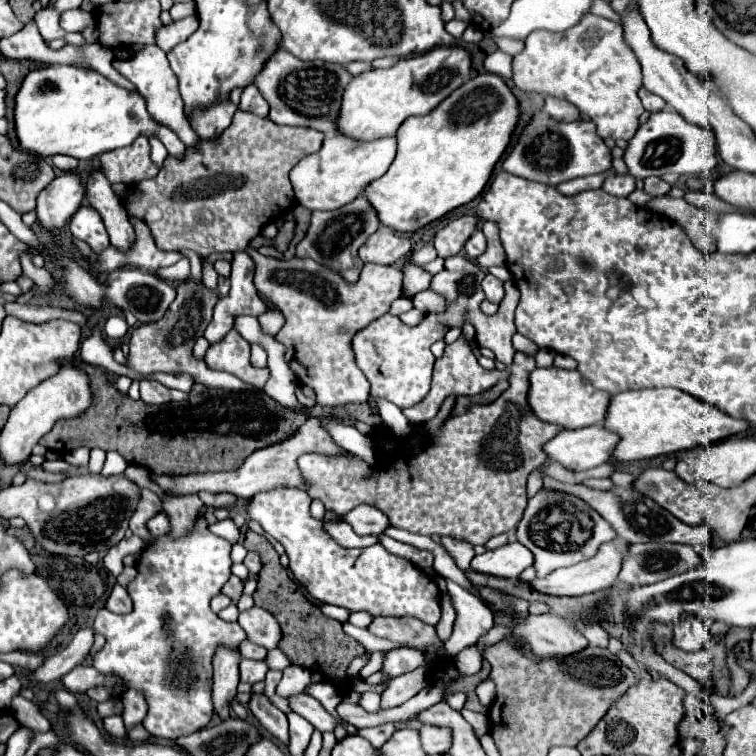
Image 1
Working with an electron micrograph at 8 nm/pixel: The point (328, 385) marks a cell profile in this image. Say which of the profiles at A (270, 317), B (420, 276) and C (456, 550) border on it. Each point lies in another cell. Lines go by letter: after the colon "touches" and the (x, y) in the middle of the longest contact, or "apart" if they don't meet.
A: touches (283, 317)
B: touches (401, 282)
C: apart

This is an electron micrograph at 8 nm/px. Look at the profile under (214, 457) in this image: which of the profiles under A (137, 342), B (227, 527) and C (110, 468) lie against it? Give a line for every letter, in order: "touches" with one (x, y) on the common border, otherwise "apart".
A: touches (226, 389)
B: apart
C: touches (119, 453)

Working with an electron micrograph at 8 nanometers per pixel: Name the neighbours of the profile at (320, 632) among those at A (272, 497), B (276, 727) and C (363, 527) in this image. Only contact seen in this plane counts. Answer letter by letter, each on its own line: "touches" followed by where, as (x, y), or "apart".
A: touches (309, 596)
B: apart
C: apart

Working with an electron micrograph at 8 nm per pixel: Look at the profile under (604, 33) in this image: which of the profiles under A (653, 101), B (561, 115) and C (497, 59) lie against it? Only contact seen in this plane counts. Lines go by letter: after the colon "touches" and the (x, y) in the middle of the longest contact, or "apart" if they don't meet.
A: touches (640, 99)
B: touches (566, 100)
C: touches (511, 69)

